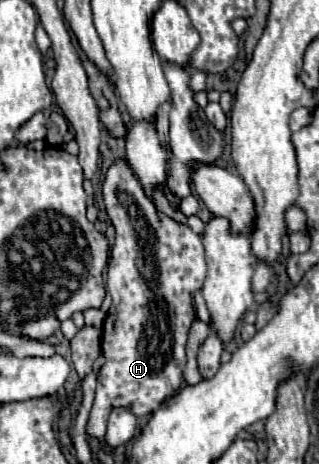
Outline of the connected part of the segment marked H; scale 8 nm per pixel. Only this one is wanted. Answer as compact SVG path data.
M124 161L112 163L104 179L102 193L106 213L116 229L116 243L110 251L106 283L112 295L112 307L102 325L102 355L106 361L98 371L96 399L86 427L86 431L98 439L106 435L108 415L114 407L126 407L136 417L148 415L156 411L164 399L168 399L180 389L184 381L182 373L186 367L186 339L190 325L196 319L196 307L192 303L192 297L198 289L202 289L206 277L206 261L200 235L196 235L188 225L176 223L174 219L158 211L154 203L144 195L138 179Z

